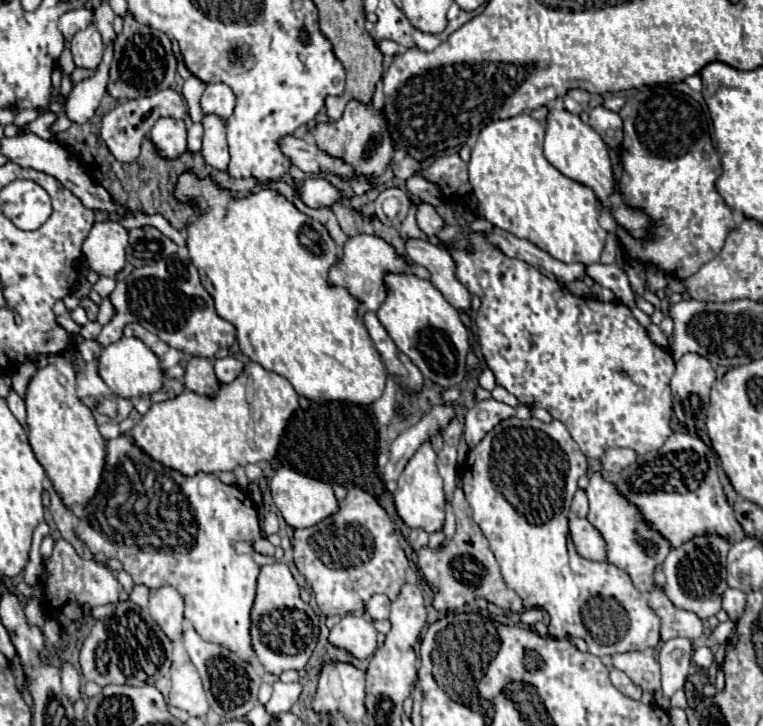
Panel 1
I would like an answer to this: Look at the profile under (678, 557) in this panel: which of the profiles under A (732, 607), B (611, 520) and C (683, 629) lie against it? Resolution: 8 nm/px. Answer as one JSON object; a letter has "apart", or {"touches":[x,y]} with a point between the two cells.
{"A":{"touches":[722,597]},"B":{"touches":[666,556]},"C":{"touches":[681,608]}}

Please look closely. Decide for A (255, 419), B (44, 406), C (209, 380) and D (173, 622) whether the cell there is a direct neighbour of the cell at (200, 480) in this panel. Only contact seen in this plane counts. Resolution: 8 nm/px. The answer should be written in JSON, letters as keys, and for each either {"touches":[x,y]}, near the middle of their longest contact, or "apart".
{"A":{"touches":[165,464]},"B":{"touches":[101,474]},"C":"apart","D":{"touches":[180,596]}}

